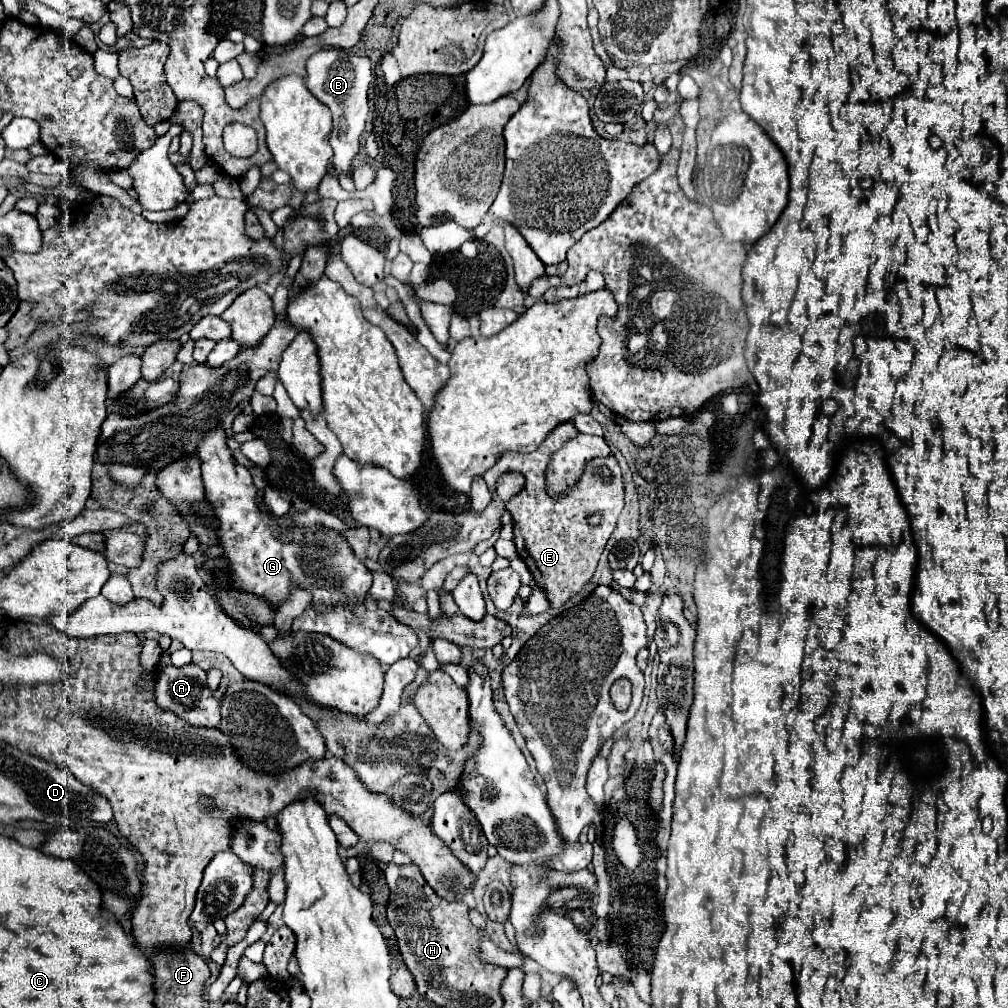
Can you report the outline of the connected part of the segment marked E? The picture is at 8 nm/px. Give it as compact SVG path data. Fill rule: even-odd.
M563 423L533 453L501 455L495 467L491 467L483 475L489 487L495 487L497 477L505 471L519 471L527 479L525 489L515 495L515 499L511 497L511 501L507 501L507 511L511 513L515 527L513 541L517 545L519 557L529 565L535 583L545 591L551 607L555 609L565 605L573 595L577 595L593 577L599 555L603 553L605 543L615 531L625 497L621 467L613 455L593 459L569 497L557 501L547 497L547 493L543 491L543 471L547 469L551 455L559 447L563 447L563 443L567 443L573 435L573 423Z

